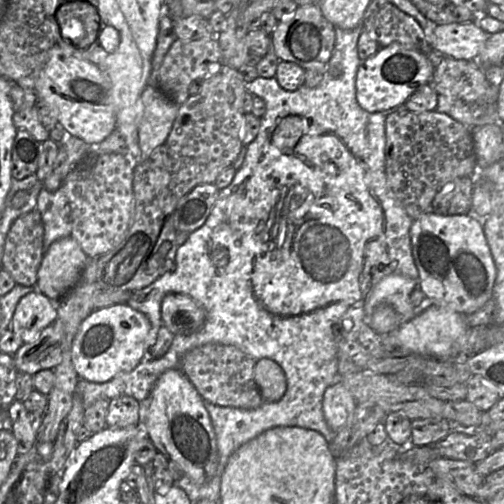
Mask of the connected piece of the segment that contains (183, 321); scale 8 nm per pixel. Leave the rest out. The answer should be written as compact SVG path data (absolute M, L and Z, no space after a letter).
M167 294L161 303L163 324L174 334L190 335L199 331L205 321L204 307L189 295Z

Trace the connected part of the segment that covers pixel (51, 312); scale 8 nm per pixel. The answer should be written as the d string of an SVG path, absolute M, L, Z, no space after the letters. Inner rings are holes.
M36 292L28 293L20 299L11 322L12 330L23 343L34 341L56 319L57 302Z

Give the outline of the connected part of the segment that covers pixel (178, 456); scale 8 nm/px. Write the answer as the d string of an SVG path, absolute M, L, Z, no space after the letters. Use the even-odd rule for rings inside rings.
M181 369L165 371L147 400L141 402L140 425L158 451L175 461L196 484L209 481L219 463L216 435L204 400Z

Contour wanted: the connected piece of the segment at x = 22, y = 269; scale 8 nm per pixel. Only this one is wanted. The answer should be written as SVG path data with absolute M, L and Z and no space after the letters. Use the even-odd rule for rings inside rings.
M37 209L18 217L12 224L5 240L2 268L13 277L16 284L32 286L37 283L38 270L43 259L44 226Z

